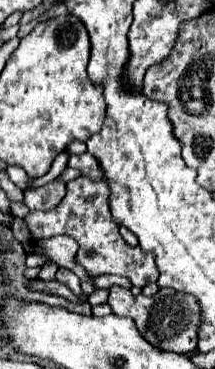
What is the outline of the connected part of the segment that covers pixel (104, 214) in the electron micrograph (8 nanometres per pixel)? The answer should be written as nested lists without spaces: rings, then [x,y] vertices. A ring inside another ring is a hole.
[[[78,177],[68,183],[68,193],[60,205],[52,211],[28,211],[24,217],[28,231],[34,241],[48,239],[54,235],[70,235],[78,243],[76,263],[80,263],[90,277],[100,277],[104,273],[134,273],[136,287],[144,287],[158,279],[158,269],[154,263],[154,253],[144,253],[140,247],[130,247],[118,233],[118,223],[110,213],[110,187],[108,181],[90,181],[88,177]]]

